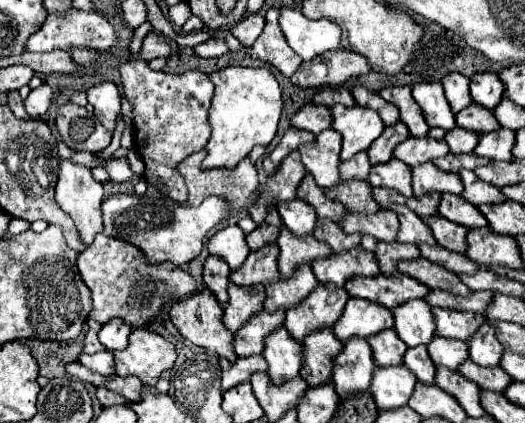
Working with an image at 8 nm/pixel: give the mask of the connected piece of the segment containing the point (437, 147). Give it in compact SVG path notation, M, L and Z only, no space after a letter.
M409 137L393 149L393 155L405 161L409 167L415 167L425 161L433 161L437 157L445 157L449 153L447 143L443 139L431 137Z

